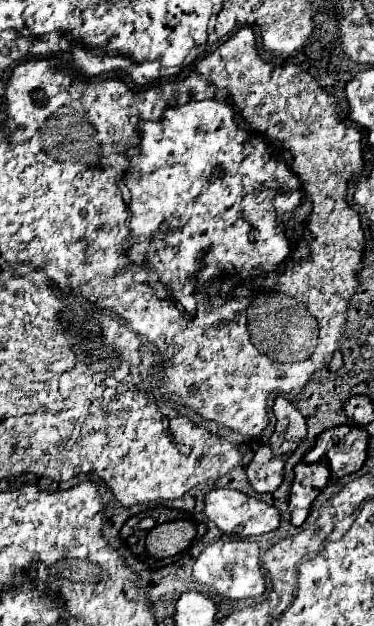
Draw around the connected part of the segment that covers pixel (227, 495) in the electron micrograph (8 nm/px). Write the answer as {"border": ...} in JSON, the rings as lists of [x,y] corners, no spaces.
{"border":[[[211,489],[205,495],[205,507],[203,515],[213,521],[221,531],[237,535],[237,537],[251,537],[251,535],[261,535],[267,531],[275,531],[279,527],[279,511],[273,505],[267,505],[265,501],[259,501],[255,497],[249,497],[245,493],[239,493],[235,489]]]}

